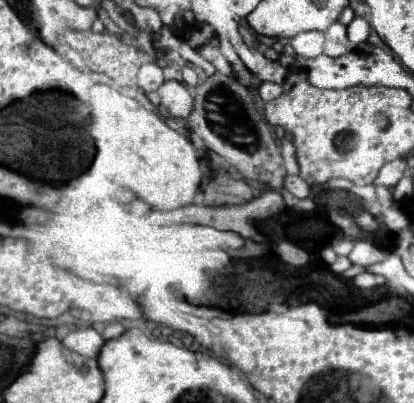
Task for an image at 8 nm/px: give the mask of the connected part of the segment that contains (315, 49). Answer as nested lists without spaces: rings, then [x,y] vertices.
[[[304,31],[290,39],[290,45],[294,47],[296,55],[300,57],[316,57],[322,53],[324,35],[320,31]]]

